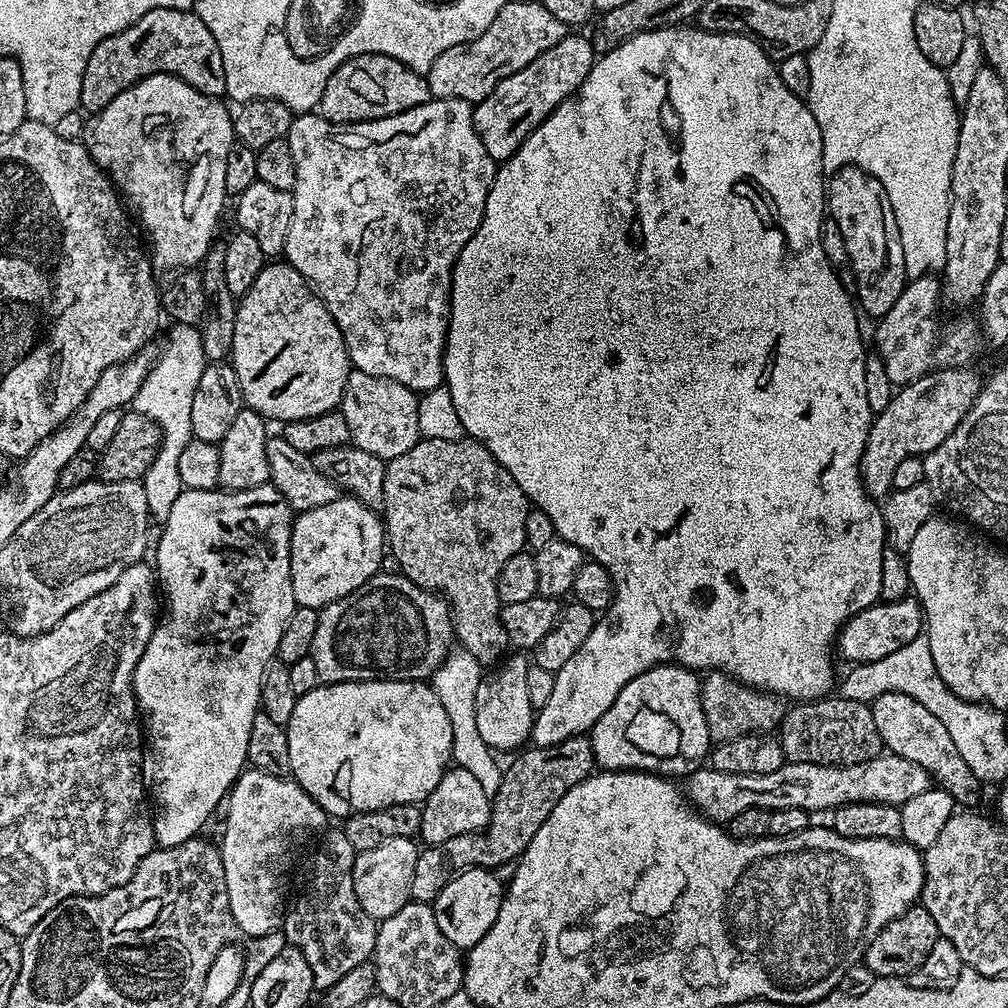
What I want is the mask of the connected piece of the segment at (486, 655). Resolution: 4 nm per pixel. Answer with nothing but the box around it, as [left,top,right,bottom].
[382,438,530,666]

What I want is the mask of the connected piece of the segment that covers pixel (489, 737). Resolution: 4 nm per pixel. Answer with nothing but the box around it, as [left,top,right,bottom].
[476,654,534,753]

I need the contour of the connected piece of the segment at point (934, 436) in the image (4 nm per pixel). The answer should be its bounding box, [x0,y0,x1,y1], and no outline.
[860,366,982,498]

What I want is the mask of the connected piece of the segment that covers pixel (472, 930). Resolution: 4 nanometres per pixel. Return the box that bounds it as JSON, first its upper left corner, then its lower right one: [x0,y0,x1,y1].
[431,868,506,950]

